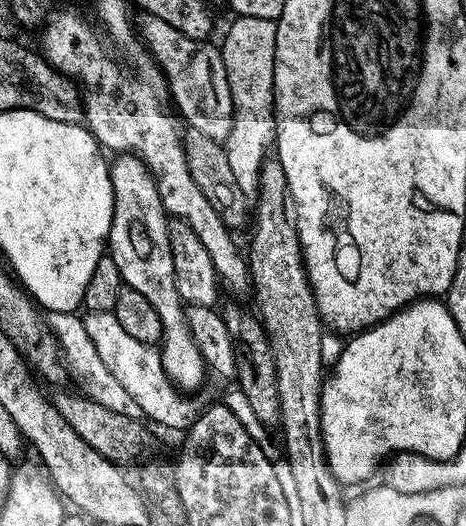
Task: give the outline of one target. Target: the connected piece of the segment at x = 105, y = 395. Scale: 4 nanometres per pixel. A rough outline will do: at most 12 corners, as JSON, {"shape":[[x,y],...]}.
{"shape":[[47,311],[79,390],[131,420],[144,410],[98,354],[83,318]]}

